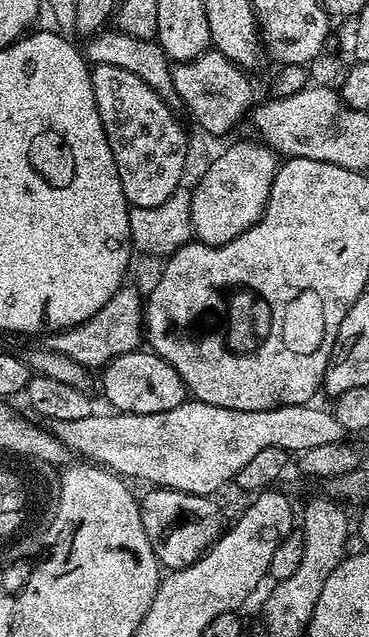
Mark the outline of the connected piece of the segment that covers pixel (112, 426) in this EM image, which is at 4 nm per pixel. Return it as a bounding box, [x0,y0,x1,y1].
[52,398,344,497]

